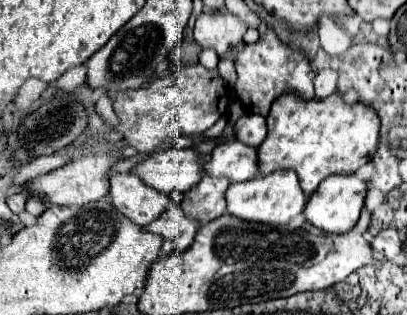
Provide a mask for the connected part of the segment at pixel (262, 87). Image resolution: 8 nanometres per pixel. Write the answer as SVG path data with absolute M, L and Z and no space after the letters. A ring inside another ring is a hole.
M268 30L266 36L262 36L254 44L246 44L244 50L236 58L236 96L242 100L246 112L268 116L272 102L282 94L300 94L302 100L314 98L314 72L310 70L310 62L306 62L306 56L298 50L290 50L286 44L278 40L278 36Z

